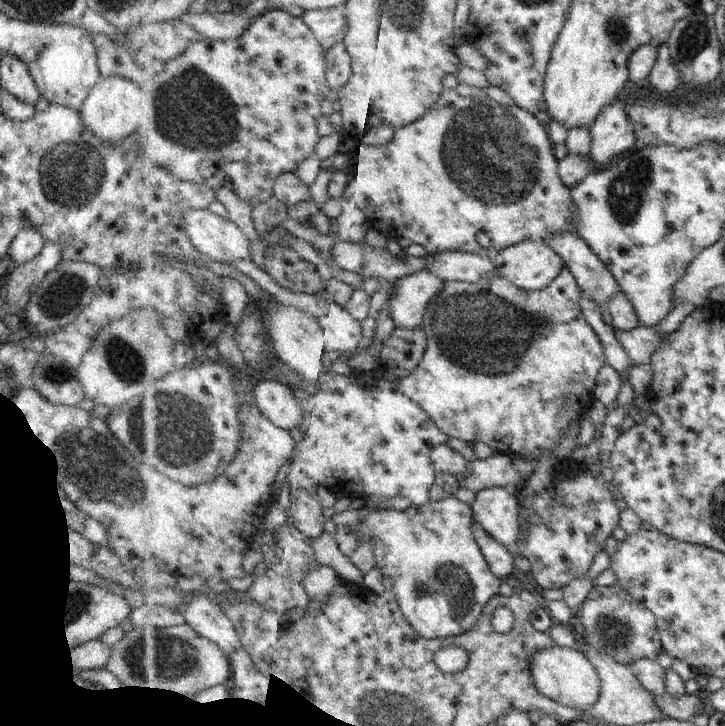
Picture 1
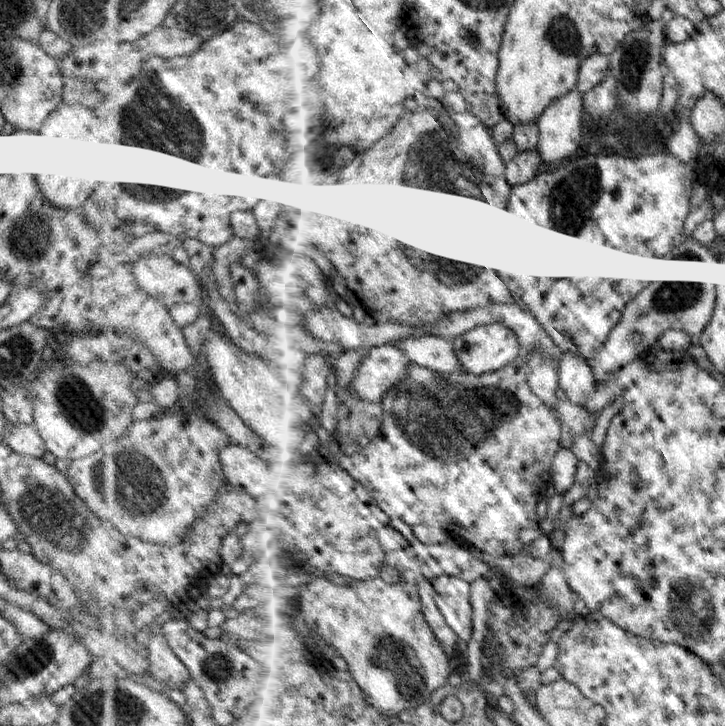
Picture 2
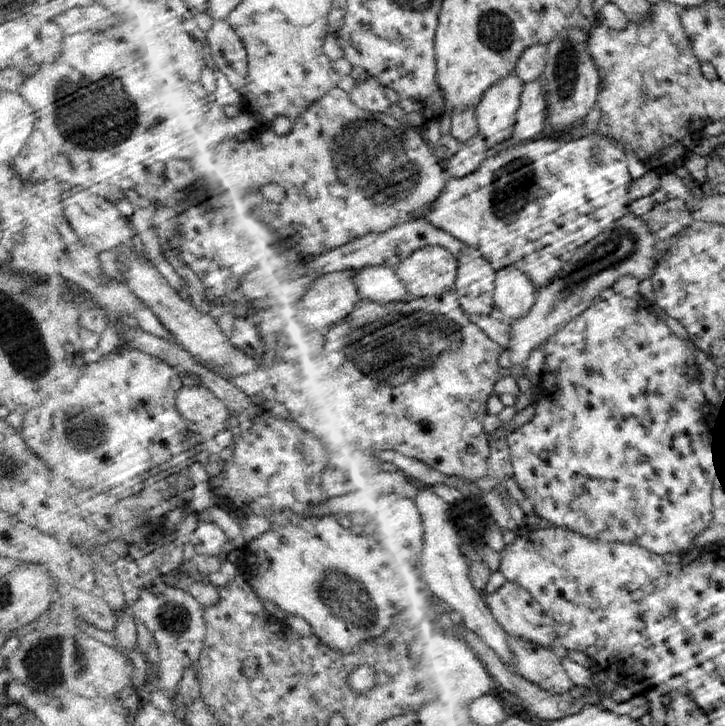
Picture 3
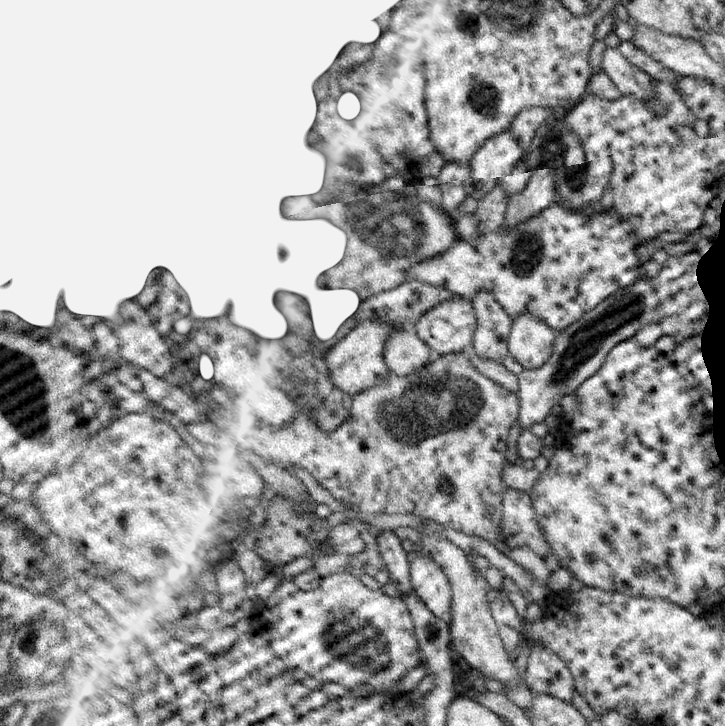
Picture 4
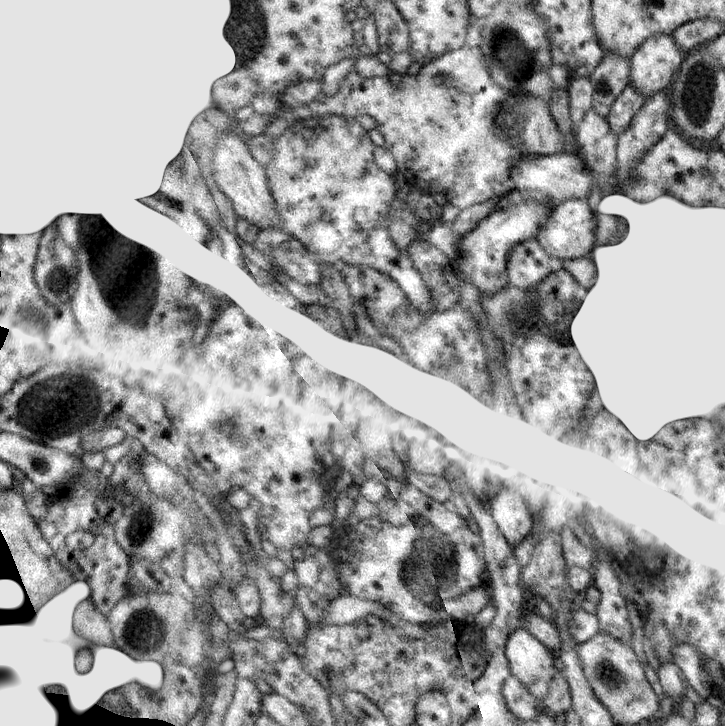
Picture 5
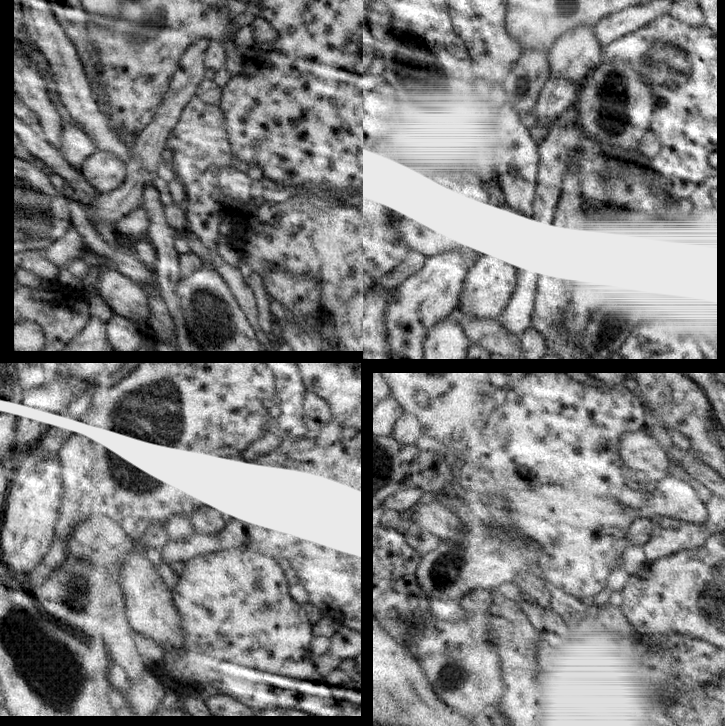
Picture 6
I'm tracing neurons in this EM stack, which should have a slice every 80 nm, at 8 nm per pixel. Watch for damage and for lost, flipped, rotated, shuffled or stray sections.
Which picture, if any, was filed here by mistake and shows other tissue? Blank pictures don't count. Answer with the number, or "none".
none

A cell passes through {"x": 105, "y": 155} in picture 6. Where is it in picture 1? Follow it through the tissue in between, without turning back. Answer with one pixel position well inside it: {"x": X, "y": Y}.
{"x": 498, "y": 509}

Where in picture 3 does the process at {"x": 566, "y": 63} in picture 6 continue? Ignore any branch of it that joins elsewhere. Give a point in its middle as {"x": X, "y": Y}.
{"x": 498, "y": 112}

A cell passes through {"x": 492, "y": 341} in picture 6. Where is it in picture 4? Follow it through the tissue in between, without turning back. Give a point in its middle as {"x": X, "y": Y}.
{"x": 494, "y": 370}

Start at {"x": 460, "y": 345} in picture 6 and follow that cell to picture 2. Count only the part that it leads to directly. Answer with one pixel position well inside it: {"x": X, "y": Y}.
{"x": 433, "y": 353}

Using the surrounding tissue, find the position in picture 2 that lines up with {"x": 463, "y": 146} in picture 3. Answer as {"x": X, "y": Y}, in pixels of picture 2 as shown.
{"x": 524, "y": 147}

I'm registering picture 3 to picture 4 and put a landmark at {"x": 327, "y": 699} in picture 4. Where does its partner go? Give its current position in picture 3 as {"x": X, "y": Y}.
{"x": 302, "y": 642}

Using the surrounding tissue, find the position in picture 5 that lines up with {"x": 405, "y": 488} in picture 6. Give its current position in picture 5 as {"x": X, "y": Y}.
{"x": 114, "y": 424}

